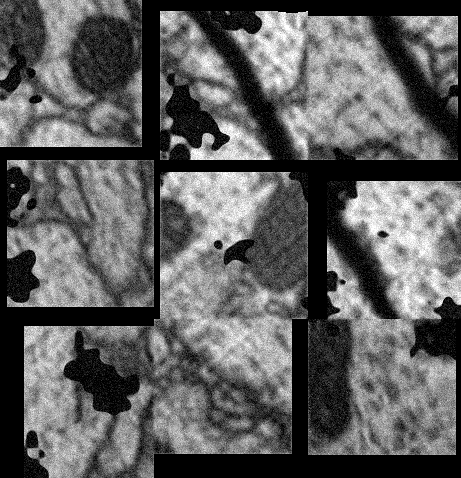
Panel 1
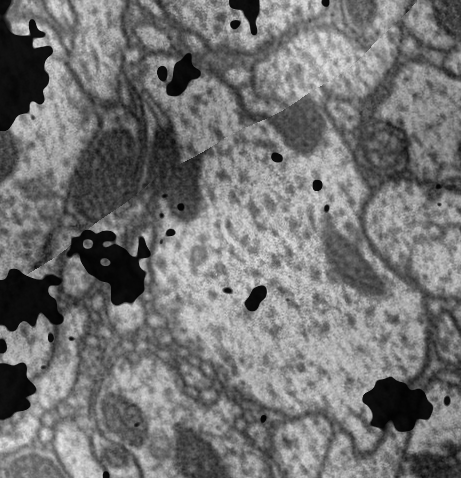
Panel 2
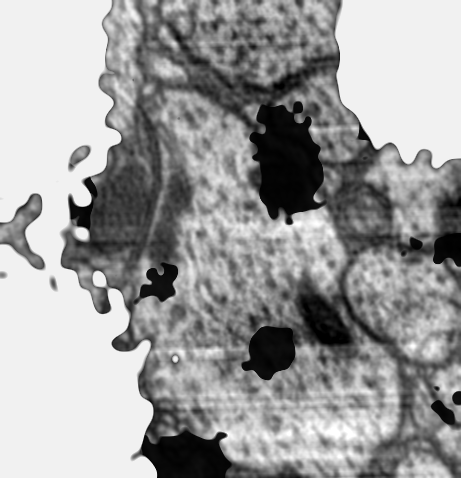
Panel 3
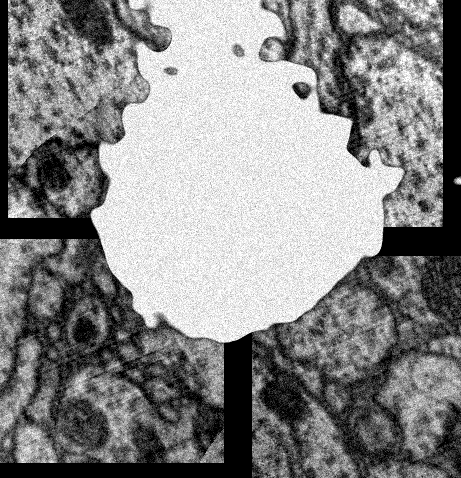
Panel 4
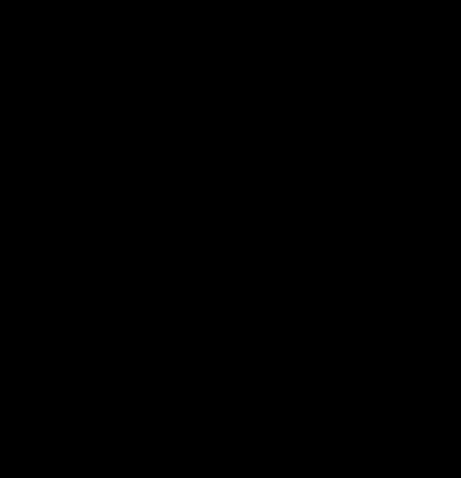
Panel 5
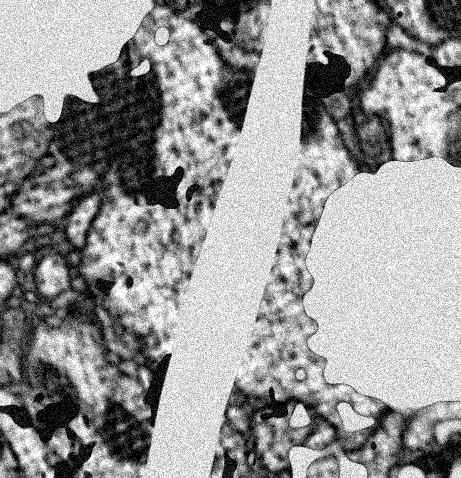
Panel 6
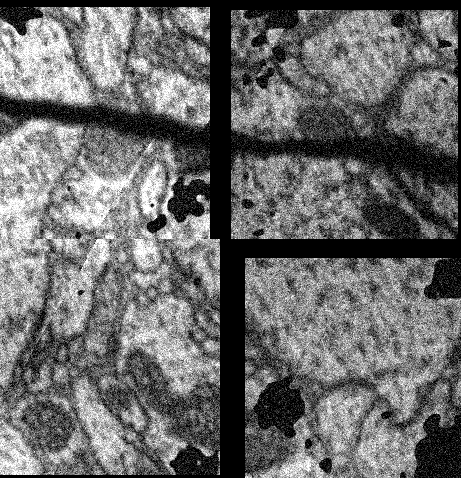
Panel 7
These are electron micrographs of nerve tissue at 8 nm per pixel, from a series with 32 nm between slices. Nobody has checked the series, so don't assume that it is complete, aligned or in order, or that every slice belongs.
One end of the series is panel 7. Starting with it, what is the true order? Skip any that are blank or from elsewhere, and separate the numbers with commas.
7, 1, 6, 2, 3, 4

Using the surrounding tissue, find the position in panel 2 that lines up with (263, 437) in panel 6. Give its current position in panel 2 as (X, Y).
(288, 453)

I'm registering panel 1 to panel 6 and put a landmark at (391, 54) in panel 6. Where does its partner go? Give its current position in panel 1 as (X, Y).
(40, 125)

